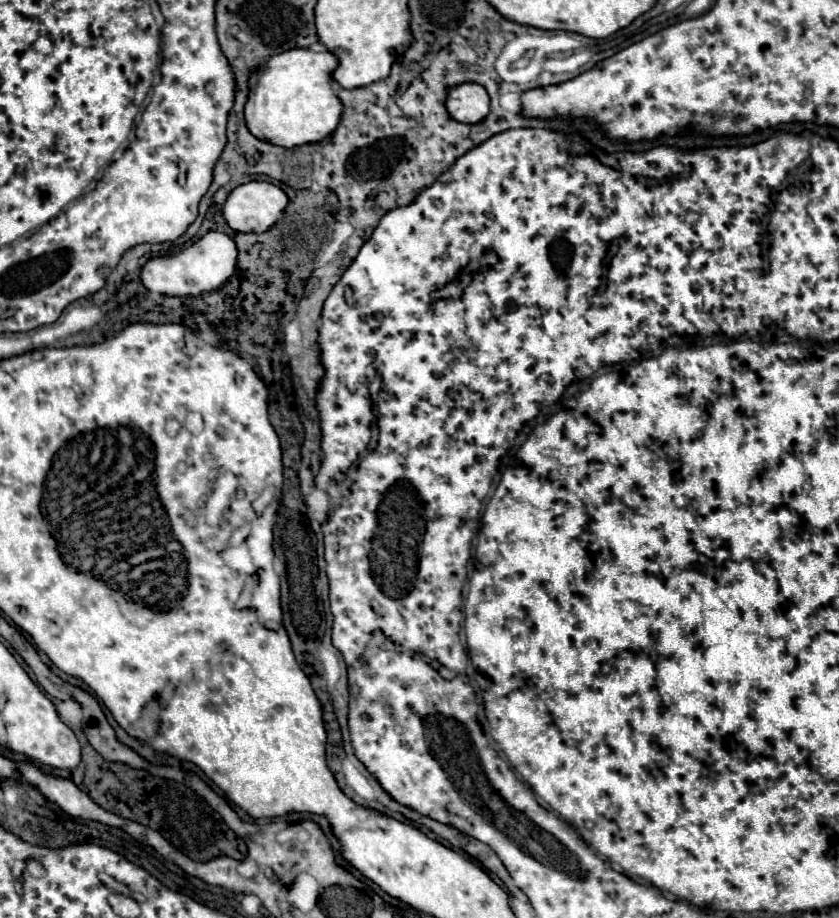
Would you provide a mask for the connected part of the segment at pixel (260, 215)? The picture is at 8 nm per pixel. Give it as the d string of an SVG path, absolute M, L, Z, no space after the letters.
M251 181L231 191L223 205L223 215L233 231L265 233L277 223L287 203L287 195L277 185Z

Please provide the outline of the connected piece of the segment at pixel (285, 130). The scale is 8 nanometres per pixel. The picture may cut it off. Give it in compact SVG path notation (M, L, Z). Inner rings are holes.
M291 49L271 57L249 79L249 99L245 105L245 119L249 131L271 145L299 147L307 143L329 141L343 117L343 103L333 91L333 73L339 59L329 53L315 53L309 49Z

